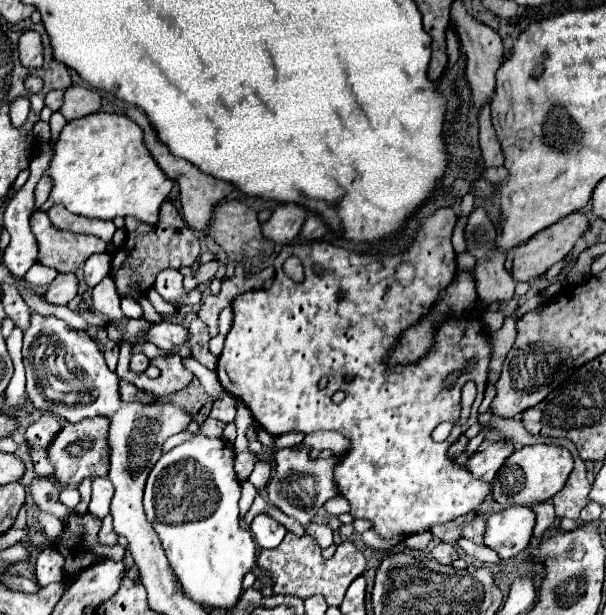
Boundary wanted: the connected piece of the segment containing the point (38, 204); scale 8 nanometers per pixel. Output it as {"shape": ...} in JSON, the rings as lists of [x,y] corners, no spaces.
{"shape":[[[41,176],[41,180],[35,186],[35,208],[33,208],[33,212],[43,208],[43,204],[49,198],[49,192],[51,192],[51,178],[49,176]]]}

